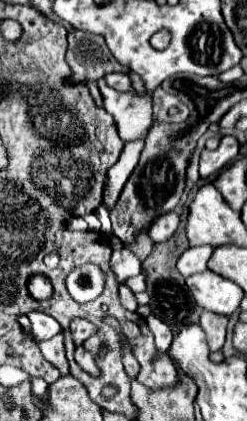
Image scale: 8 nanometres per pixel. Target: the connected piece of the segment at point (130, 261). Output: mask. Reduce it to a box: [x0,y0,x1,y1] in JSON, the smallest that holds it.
[109,249,141,283]

